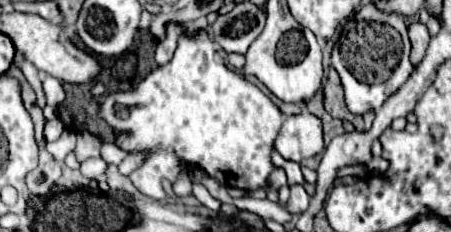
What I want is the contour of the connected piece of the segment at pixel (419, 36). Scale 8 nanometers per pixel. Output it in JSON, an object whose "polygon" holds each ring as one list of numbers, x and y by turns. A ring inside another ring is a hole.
{"polygon":[[414,20,412,24,410,24,410,42,412,42,412,54,410,54,410,60,412,60,412,64,416,66,422,58,424,58,424,52,426,52,426,48,428,48,428,42,430,42,430,32,428,32,428,28,426,28,426,24,422,24,422,22,418,22,418,20]]}

